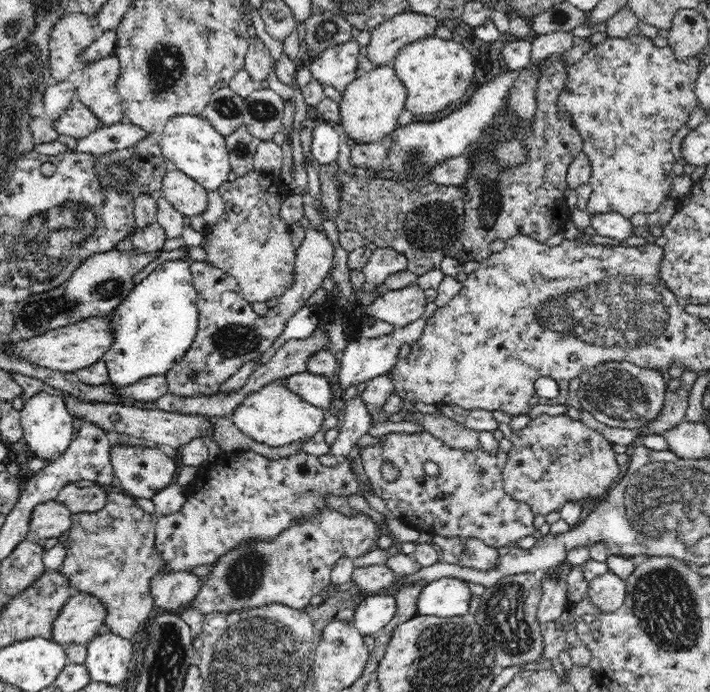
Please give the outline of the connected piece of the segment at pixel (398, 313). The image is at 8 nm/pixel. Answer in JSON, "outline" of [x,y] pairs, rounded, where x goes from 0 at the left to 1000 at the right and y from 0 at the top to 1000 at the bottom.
{"outline":[[[583,408],[561,419],[535,422],[524,436],[510,442],[523,458],[555,468],[558,474],[569,473],[597,457],[603,439],[597,419]]]}

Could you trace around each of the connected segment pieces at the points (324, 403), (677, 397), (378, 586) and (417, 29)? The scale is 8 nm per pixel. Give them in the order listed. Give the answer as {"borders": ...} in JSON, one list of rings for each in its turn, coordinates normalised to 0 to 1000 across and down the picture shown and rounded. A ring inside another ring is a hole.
{"borders":[[[[434,536],[411,539],[408,545],[400,546],[399,555],[425,578],[444,588],[461,592],[468,578],[465,568],[468,561],[459,543],[445,543]]],[[[958,556],[952,564],[941,564],[932,598],[921,610],[915,610],[910,618],[901,618],[900,627],[935,627],[939,621],[946,621],[951,614],[966,608],[972,565],[973,562],[963,556]]],[[[515,816],[501,819],[499,831],[492,835],[501,840],[510,858],[534,858],[549,854],[558,834],[546,816]]],[[[572,17],[555,23],[552,29],[535,35],[530,45],[524,46],[524,56],[517,69],[517,82],[521,90],[531,95],[542,94],[549,88],[556,88],[561,74],[570,69],[575,64],[596,58],[601,53],[615,53],[615,45],[624,40],[623,27],[586,17]]]]}

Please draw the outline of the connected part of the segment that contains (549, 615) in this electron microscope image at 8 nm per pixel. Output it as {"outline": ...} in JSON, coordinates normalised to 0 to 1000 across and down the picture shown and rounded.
{"outline":[[[763,838],[763,841],[766,860],[756,882],[755,896],[765,913],[766,902],[786,895],[792,884],[797,882],[801,868],[797,863],[799,853],[794,851],[794,844],[789,847],[780,840]]]}

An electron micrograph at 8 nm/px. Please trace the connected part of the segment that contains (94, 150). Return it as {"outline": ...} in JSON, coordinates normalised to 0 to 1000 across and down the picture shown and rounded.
{"outline":[[[186,178],[145,181],[121,199],[108,201],[104,217],[139,224],[149,218],[180,214],[203,202],[210,191]]]}

